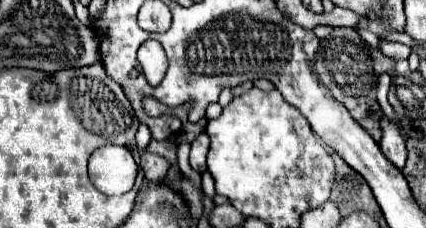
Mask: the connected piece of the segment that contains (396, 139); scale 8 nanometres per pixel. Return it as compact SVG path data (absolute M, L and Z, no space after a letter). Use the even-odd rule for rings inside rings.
M387 117L381 119L381 129L383 129L383 139L381 139L379 147L381 147L383 155L385 155L393 165L397 165L399 169L403 169L403 165L405 165L405 161L407 161L405 137L401 135L399 127L397 127L391 119L387 119Z

